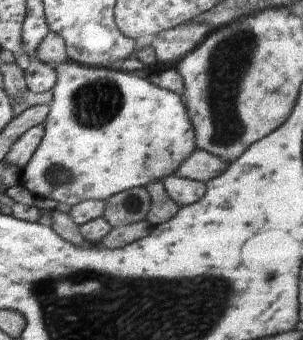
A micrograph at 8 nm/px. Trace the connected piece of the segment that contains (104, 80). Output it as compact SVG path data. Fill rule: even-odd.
M70 59L64 63L54 65L54 71L56 71L56 85L54 85L50 92L53 94L53 99L49 114L43 123L44 135L29 163L23 168L22 185L36 198L54 199L54 201L58 201L60 204L66 203L71 207L84 200L105 201L117 193L130 190L131 188L146 187L152 181L163 181L165 177L174 175L176 169L196 151L196 135L188 117L183 96L176 95L176 93L172 93L172 91L167 89L162 89L155 84L152 77L142 78L138 77L138 75L132 75L130 72L116 70L115 68L90 68Z

